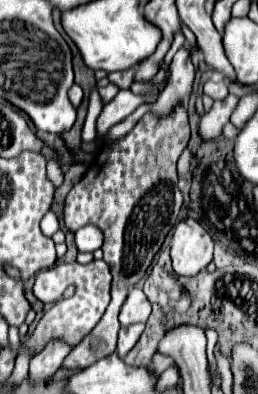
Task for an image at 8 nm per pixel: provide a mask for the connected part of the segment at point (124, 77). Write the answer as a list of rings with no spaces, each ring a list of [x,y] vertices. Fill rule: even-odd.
[[[128,69],[128,71],[120,71],[120,73],[108,73],[108,79],[112,83],[116,83],[120,89],[128,89],[132,85],[136,69]]]

